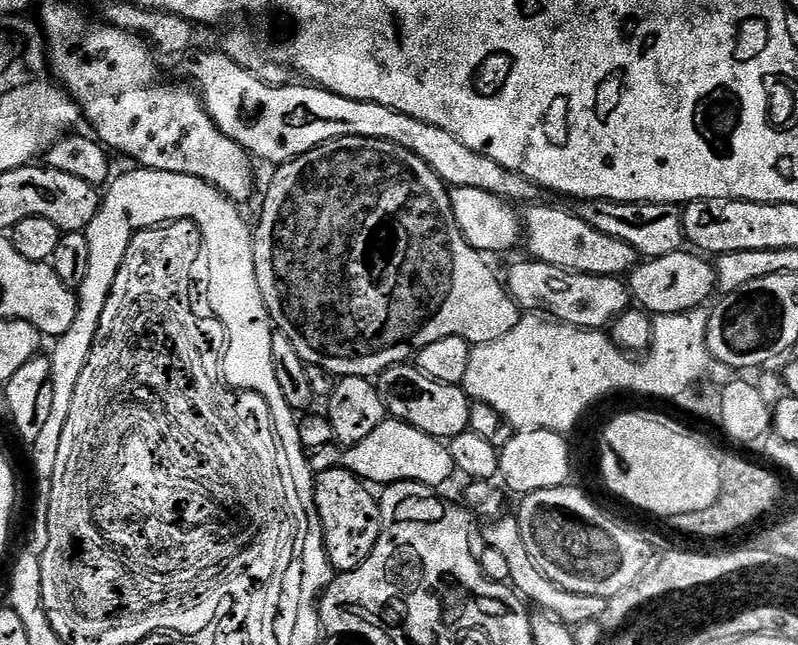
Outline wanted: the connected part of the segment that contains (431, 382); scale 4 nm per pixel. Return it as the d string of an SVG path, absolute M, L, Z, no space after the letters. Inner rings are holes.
M412 362L390 366L385 372L379 373L375 377L374 383L384 403L384 411L393 421L414 426L418 431L430 434L441 442L451 442L458 434L469 431L468 423L473 401L468 399L461 385L438 382Z

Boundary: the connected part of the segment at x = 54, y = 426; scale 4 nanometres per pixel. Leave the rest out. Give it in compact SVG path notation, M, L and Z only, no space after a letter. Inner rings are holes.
M139 166L133 167L133 172L124 172L120 177L113 179L107 185L103 193L101 208L90 222L86 229L86 235L90 242L91 264L90 271L86 274L86 282L82 282L78 289L78 299L80 306L78 314L74 318L74 326L66 330L55 341L56 344L50 351L52 361L52 385L54 386L54 406L50 406L50 419L46 422L42 434L38 434L36 440L31 441L32 448L32 468L36 471L36 480L40 483L40 500L47 502L50 498L50 486L54 478L54 458L58 458L58 442L62 442L62 430L66 426L66 418L70 418L70 402L74 402L74 386L78 386L78 378L90 358L90 350L94 346L94 338L98 332L98 326L102 320L103 307L106 306L107 299L110 298L111 287L114 286L118 277L119 268L122 266L127 247L130 246L133 233L146 231L147 228L159 228L172 223L175 220L192 220L200 227L202 236L208 240L206 251L209 255L209 262L212 263L212 278L214 290L216 291L216 302L220 316L227 320L227 324L232 331L231 355L228 356L228 379L233 384L243 385L245 388L260 389L264 396L271 400L275 415L272 418L276 427L276 438L280 441L280 450L283 463L286 465L287 475L290 477L290 488L297 497L308 502L316 499L316 472L308 459L309 453L304 447L300 437L302 425L299 424L297 413L286 402L286 394L282 394L282 386L278 386L278 374L274 370L274 354L272 353L272 334L274 325L272 316L268 313L266 302L262 298L262 290L259 286L258 274L254 260L254 239L253 229L248 228L244 221L244 216L239 212L237 205L229 200L224 193L218 191L213 184L207 184L205 180L200 180L197 176L187 176L186 174L174 174L173 172L159 172Z

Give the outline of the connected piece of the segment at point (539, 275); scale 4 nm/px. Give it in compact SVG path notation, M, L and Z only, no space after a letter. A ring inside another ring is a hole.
M525 258L521 264L516 264L509 270L506 287L509 296L525 313L536 314L541 310L545 313L553 312L548 314L555 317L559 323L575 328L607 329L634 304L627 283L621 277L567 272L558 266L543 264L541 260L531 258Z

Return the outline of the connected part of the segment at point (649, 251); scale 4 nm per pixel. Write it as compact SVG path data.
M581 200L578 215L594 230L618 238L644 258L665 256L685 247L684 218L681 209L674 204L623 204L613 200Z

